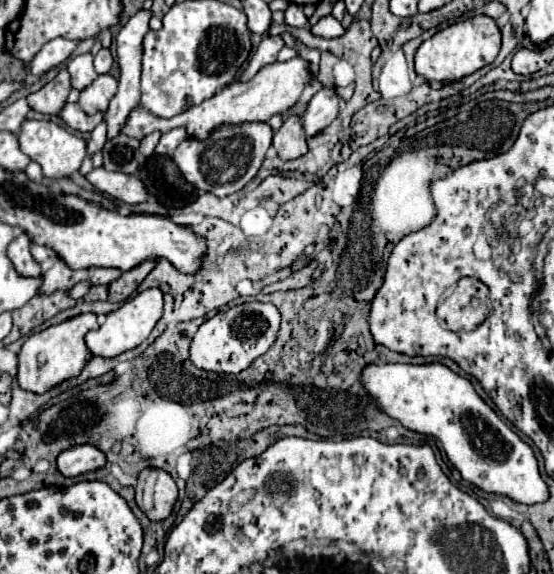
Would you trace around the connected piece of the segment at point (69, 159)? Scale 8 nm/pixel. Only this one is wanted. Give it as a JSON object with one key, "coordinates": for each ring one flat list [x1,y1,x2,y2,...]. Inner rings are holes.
{"coordinates":[[25,121,21,123,21,131,17,133,19,139,19,147,25,155,29,155,31,161,39,163,43,169,45,177,53,177,53,179,61,179,61,177,69,177,71,173,75,173,81,167,83,157,87,155,85,149,85,141,73,133,69,133,65,127,53,123,53,121]]}

